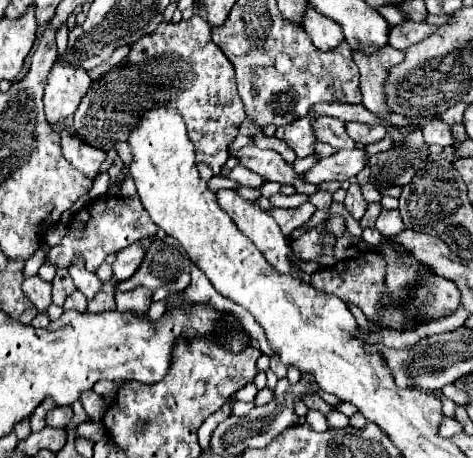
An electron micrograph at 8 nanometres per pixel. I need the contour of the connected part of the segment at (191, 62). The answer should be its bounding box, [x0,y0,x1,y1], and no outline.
[72,16,246,176]

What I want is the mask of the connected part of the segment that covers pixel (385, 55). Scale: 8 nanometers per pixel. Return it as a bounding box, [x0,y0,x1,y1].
[354,44,404,118]

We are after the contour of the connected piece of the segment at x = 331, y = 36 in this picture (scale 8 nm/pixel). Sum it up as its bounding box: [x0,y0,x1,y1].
[304,8,344,50]

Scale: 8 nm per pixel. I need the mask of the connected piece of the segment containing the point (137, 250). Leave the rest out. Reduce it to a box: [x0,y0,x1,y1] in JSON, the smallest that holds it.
[112,244,144,282]

